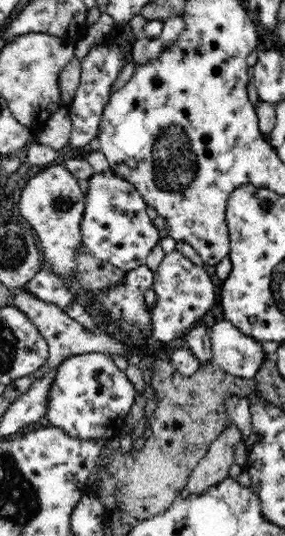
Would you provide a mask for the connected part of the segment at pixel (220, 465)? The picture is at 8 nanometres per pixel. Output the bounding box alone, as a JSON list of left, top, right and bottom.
[185,423,241,495]

